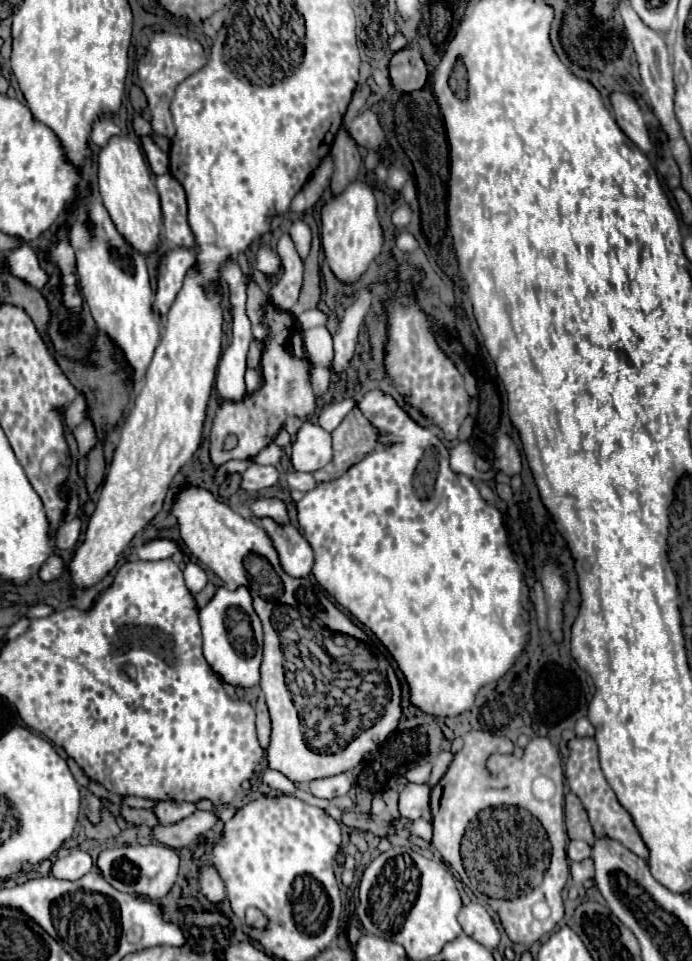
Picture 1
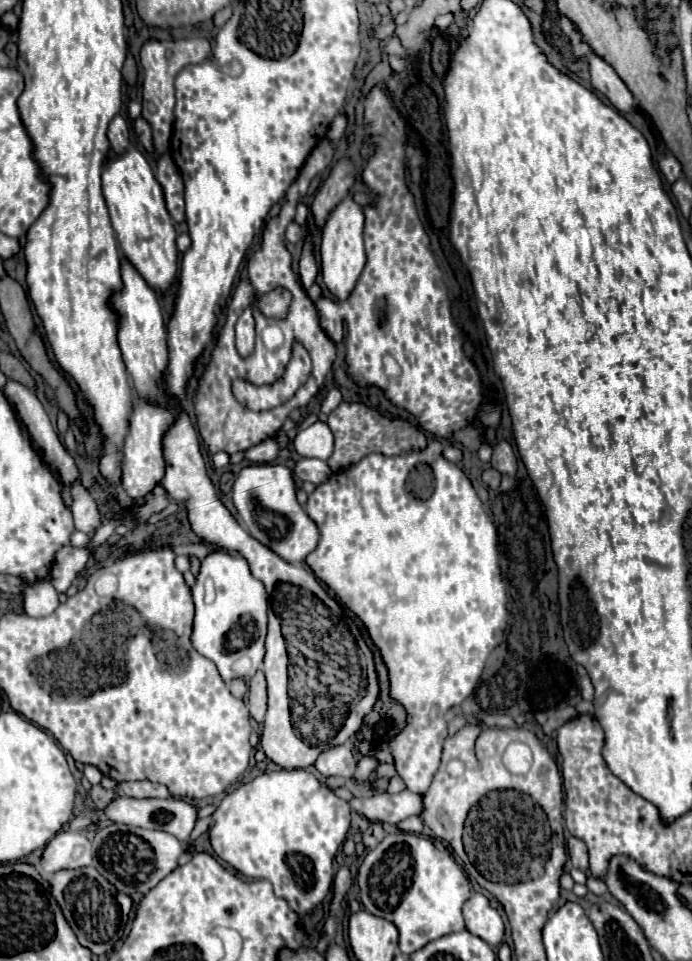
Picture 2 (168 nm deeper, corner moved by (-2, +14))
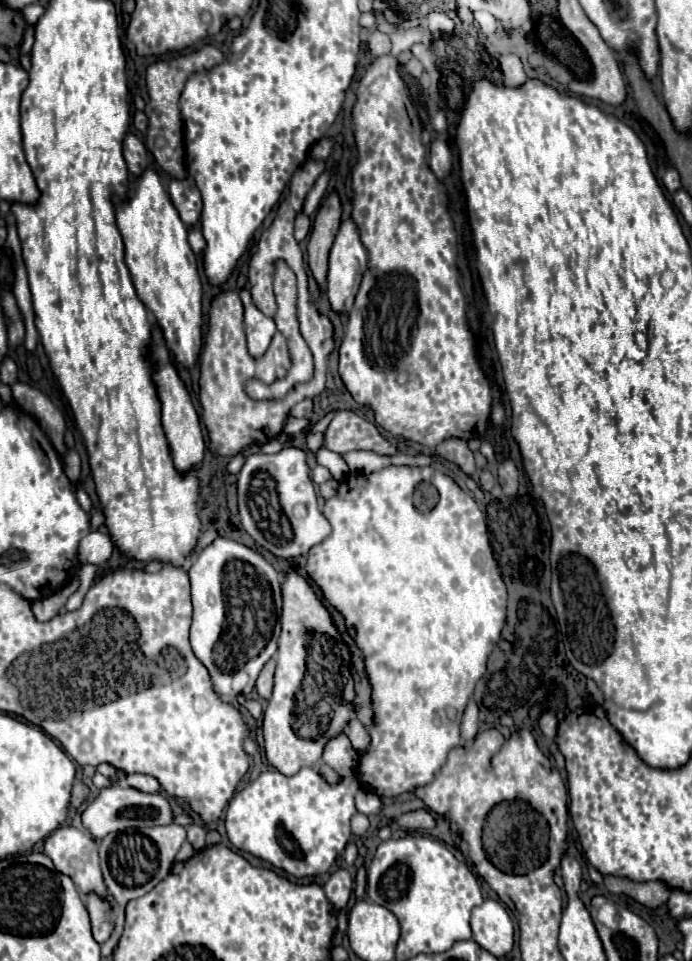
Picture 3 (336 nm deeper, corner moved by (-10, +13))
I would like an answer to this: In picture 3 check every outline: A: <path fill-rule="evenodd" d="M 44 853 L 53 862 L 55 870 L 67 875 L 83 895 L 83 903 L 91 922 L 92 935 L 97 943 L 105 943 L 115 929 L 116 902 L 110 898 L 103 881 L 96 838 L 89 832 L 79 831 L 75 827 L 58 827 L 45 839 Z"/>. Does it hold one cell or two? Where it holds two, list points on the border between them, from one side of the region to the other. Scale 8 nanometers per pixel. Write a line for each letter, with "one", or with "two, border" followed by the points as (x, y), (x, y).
A: two, border (81, 893), (94, 890), (110, 899)

